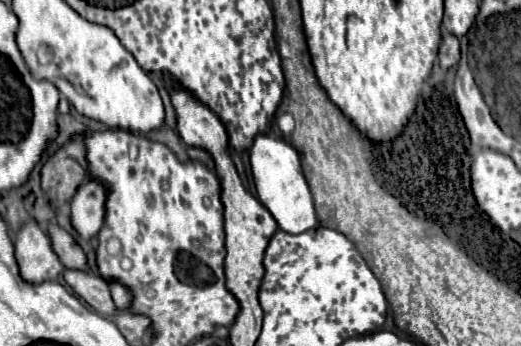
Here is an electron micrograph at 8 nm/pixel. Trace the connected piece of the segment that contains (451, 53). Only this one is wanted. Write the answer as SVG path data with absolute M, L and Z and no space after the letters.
M443 29L441 49L439 49L439 65L443 71L449 71L453 65L459 63L461 51L459 51L459 39Z

